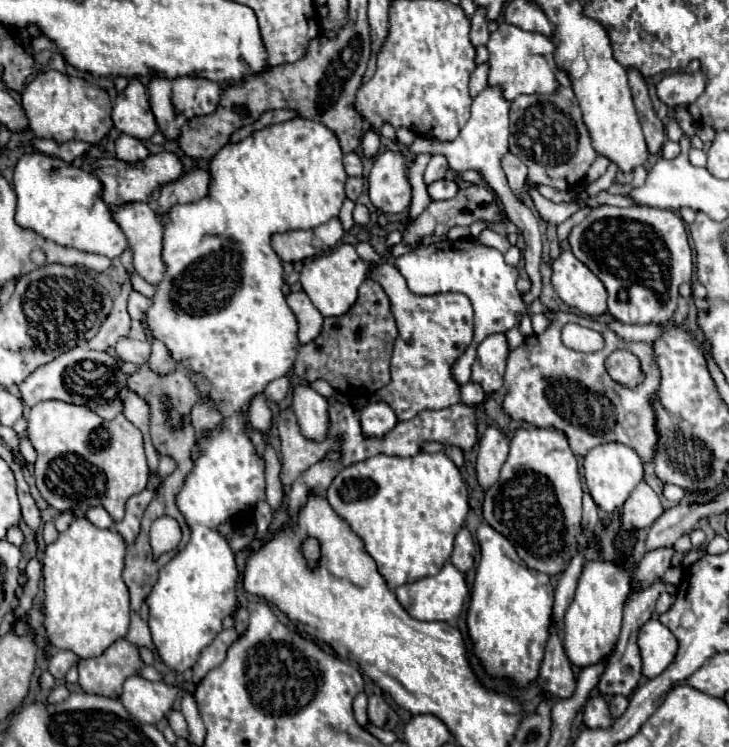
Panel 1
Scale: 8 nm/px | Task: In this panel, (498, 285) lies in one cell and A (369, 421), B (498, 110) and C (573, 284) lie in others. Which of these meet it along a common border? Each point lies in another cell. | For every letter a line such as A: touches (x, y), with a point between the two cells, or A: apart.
A: apart
B: touches (523, 300)
C: apart

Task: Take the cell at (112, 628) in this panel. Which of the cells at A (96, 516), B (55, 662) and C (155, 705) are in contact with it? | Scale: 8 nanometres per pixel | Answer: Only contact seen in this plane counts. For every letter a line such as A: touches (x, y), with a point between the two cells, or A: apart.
A: touches (95, 525)
B: touches (68, 650)
C: apart

